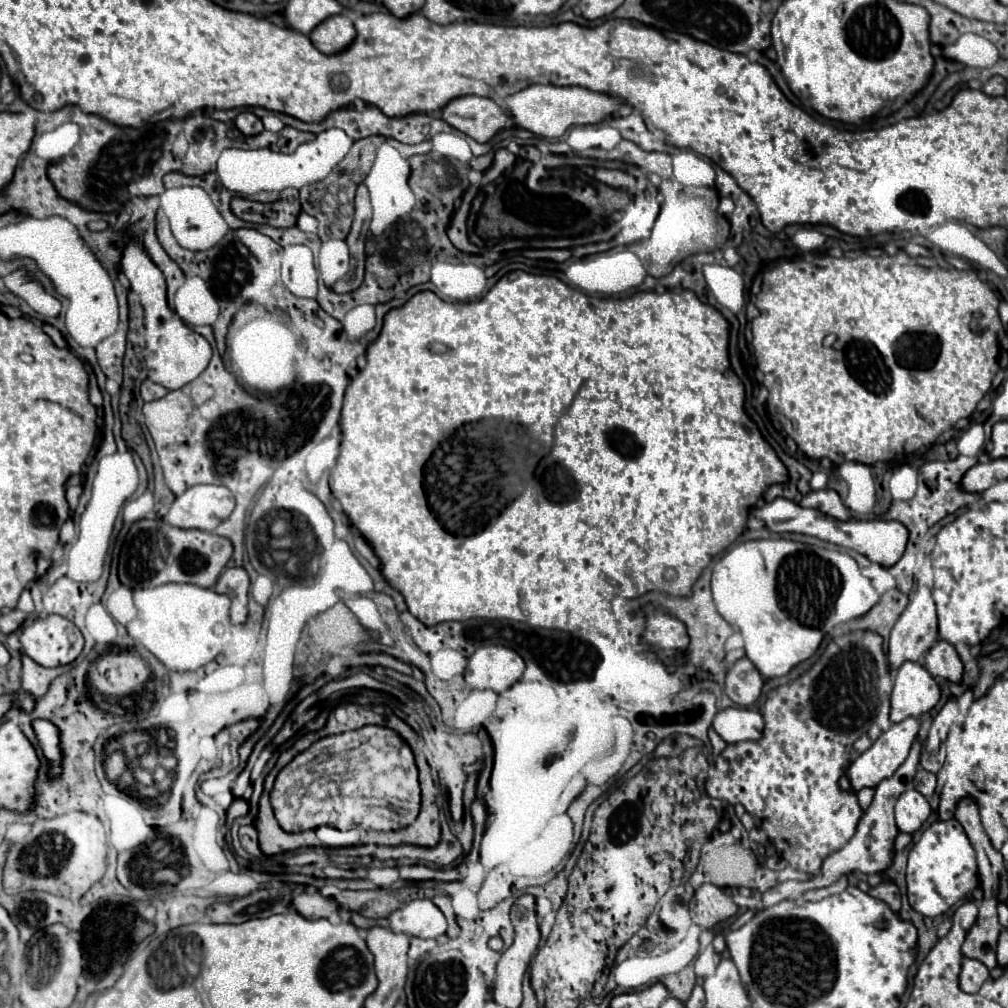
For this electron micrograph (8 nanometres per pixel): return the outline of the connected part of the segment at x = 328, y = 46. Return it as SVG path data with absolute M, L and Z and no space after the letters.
M345 14L327 18L309 34L313 46L323 54L343 52L355 40L355 36L357 36L357 30Z

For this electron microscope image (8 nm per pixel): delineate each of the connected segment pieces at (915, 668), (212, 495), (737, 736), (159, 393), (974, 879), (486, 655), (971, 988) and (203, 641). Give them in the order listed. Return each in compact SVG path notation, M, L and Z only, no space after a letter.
M903 662L897 670L893 692L891 692L891 720L901 722L909 716L919 718L939 702L939 684L919 662Z
M197 484L175 498L165 520L177 528L197 528L211 532L235 508L229 488L215 484Z
M725 708L715 714L713 728L727 744L759 740L763 732L763 718L751 708Z
M149 378L143 380L141 384L141 396L145 402L151 402L151 400L157 400L157 398L163 398L167 394L167 388L163 388L161 384L155 384L151 382Z
M937 820L921 834L919 842L909 852L909 862L906 868L907 898L915 912L923 916L941 916L961 898L981 900L979 888L979 872L975 850L963 830L963 826L951 820Z
M480 646L469 658L465 682L477 690L503 692L519 682L525 670L523 658L505 646Z
M963 958L963 970L961 970L961 990L963 992L979 992L981 984L989 978L989 968L975 960L975 958Z
M163 584L155 588L135 590L135 606L137 618L127 624L127 632L131 638L141 642L159 662L173 670L197 670L211 662L221 652L223 632L231 626L229 622L229 604L231 600L223 594L213 592L211 588L199 588L197 584Z

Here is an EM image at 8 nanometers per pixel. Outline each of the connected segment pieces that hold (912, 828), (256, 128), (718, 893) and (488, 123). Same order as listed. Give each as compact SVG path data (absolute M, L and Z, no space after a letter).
M913 788L905 790L895 804L895 822L899 832L907 834L917 832L923 826L923 822L929 818L929 814L931 814L929 802L925 800L923 794L919 794Z
M241 112L241 114L235 118L235 126L237 126L243 134L247 134L247 136L255 136L255 134L259 134L259 132L263 130L261 120L259 120L253 112Z
M703 884L695 890L689 902L689 910L691 910L691 920L699 924L703 930L709 930L717 922L735 916L737 904L723 888L713 884Z
M461 96L441 108L439 116L477 142L489 142L507 122L507 114L489 98Z

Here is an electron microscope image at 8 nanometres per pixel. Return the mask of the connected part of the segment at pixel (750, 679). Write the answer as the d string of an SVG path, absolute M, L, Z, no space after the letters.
M747 658L737 660L735 666L727 672L727 680L725 680L727 696L739 706L755 704L761 696L761 686L763 686L763 678Z

